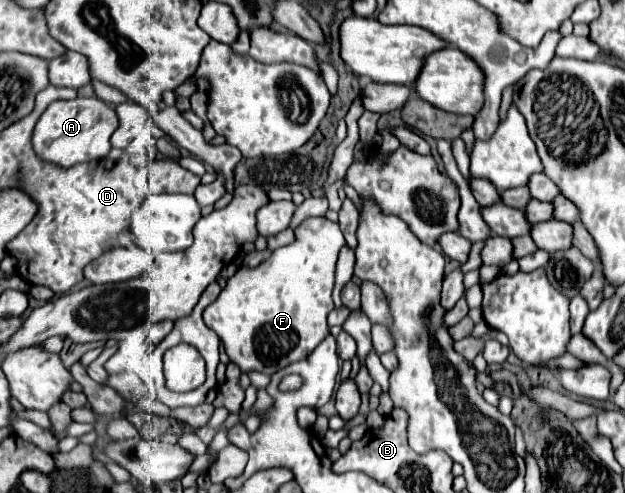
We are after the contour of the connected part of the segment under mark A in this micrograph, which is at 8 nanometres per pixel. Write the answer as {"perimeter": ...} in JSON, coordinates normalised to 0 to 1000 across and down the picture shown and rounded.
{"perimeter":[[[118,199],[90,203],[64,235],[54,272],[51,300],[64,325],[83,329],[96,341],[112,341],[128,329],[160,325],[176,308],[176,276],[189,260],[189,235],[160,199]]]}

